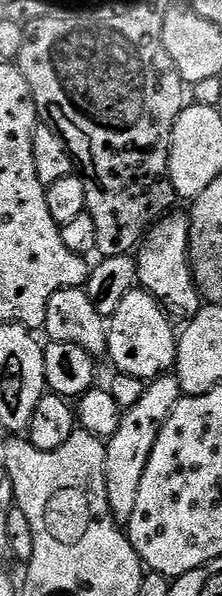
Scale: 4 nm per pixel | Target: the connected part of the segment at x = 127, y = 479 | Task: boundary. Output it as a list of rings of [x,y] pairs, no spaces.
[[[175,375],[157,376],[145,387],[142,399],[121,415],[115,434],[107,437],[106,494],[110,498],[112,516],[121,526],[127,525],[128,519],[134,514],[134,505],[138,503],[138,486],[142,486],[142,474],[146,474],[146,462],[150,462],[150,454],[154,454],[154,442],[158,442],[158,434],[181,395]]]

